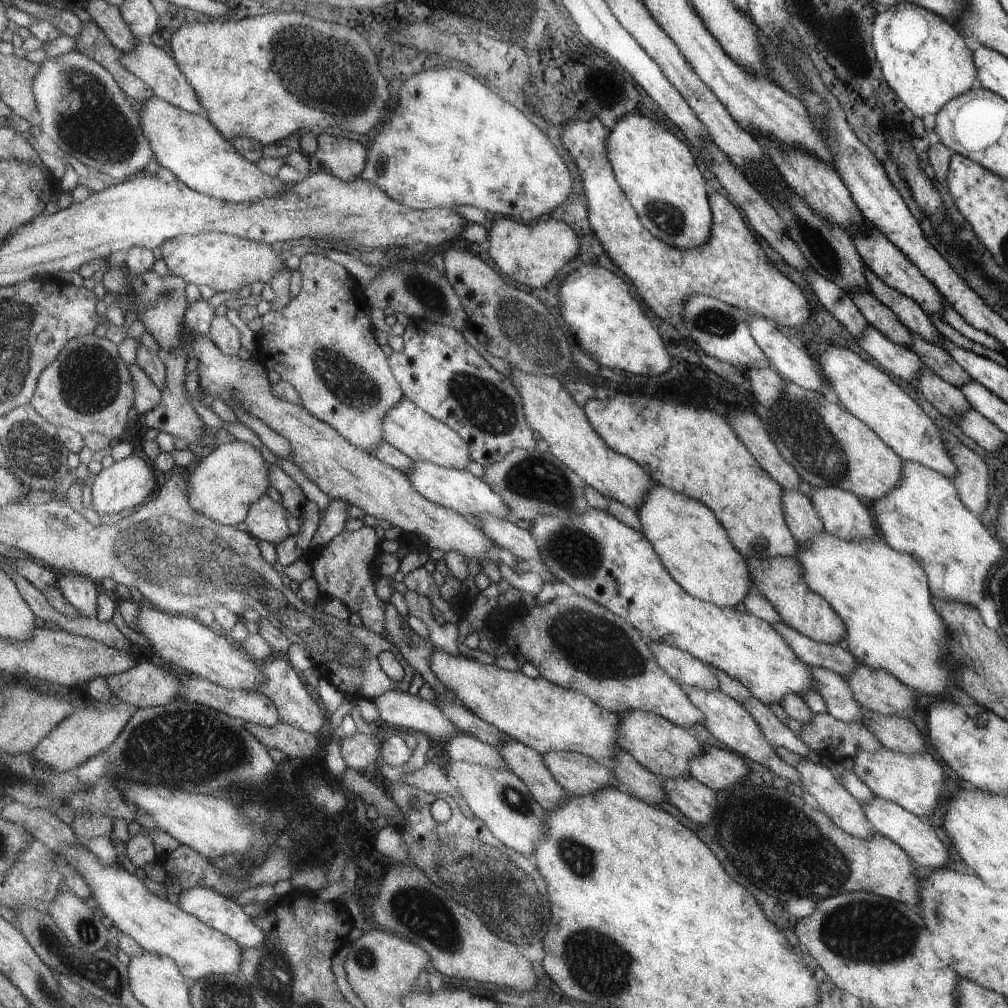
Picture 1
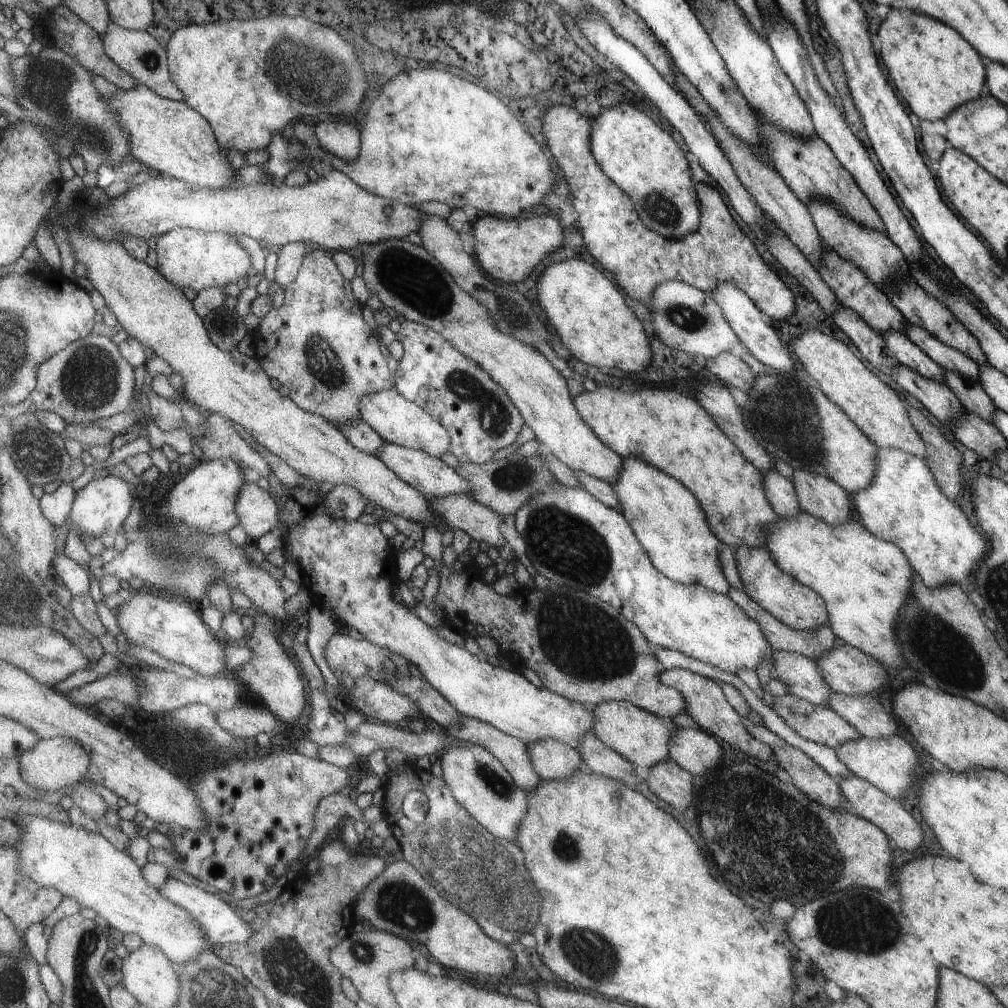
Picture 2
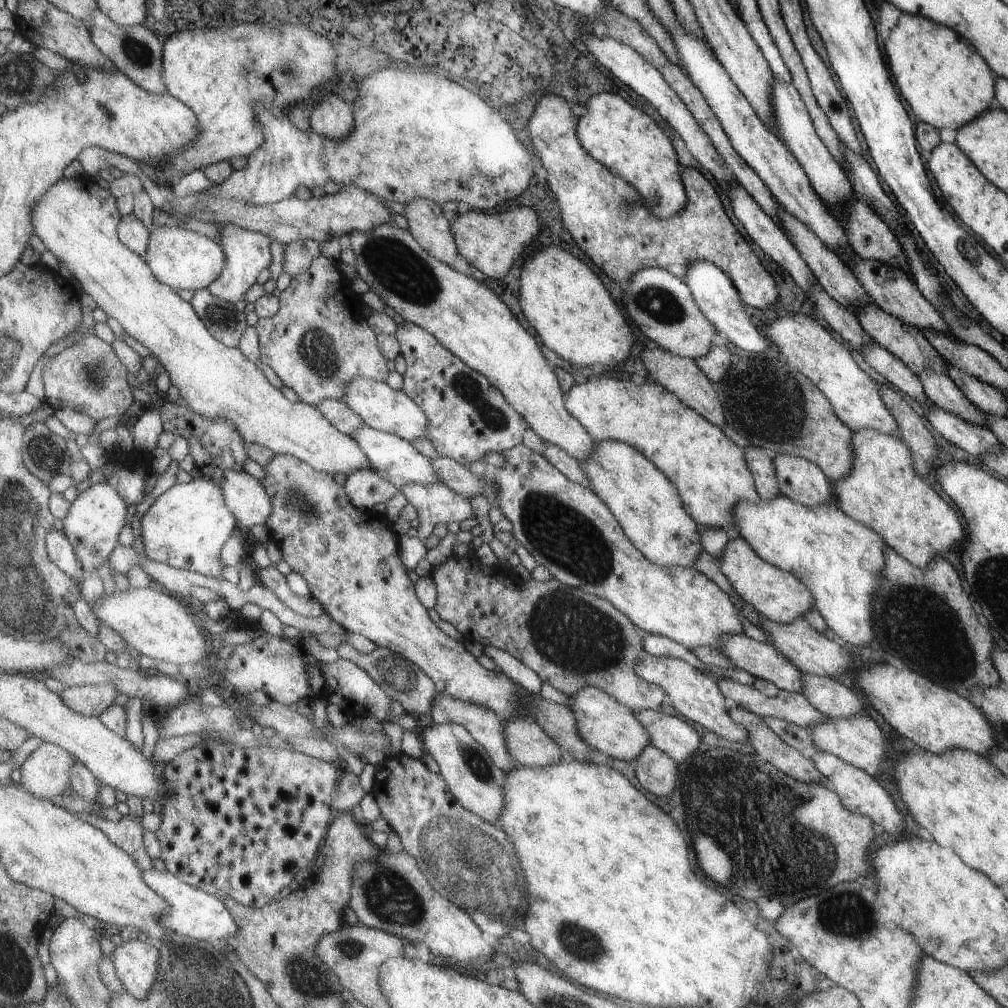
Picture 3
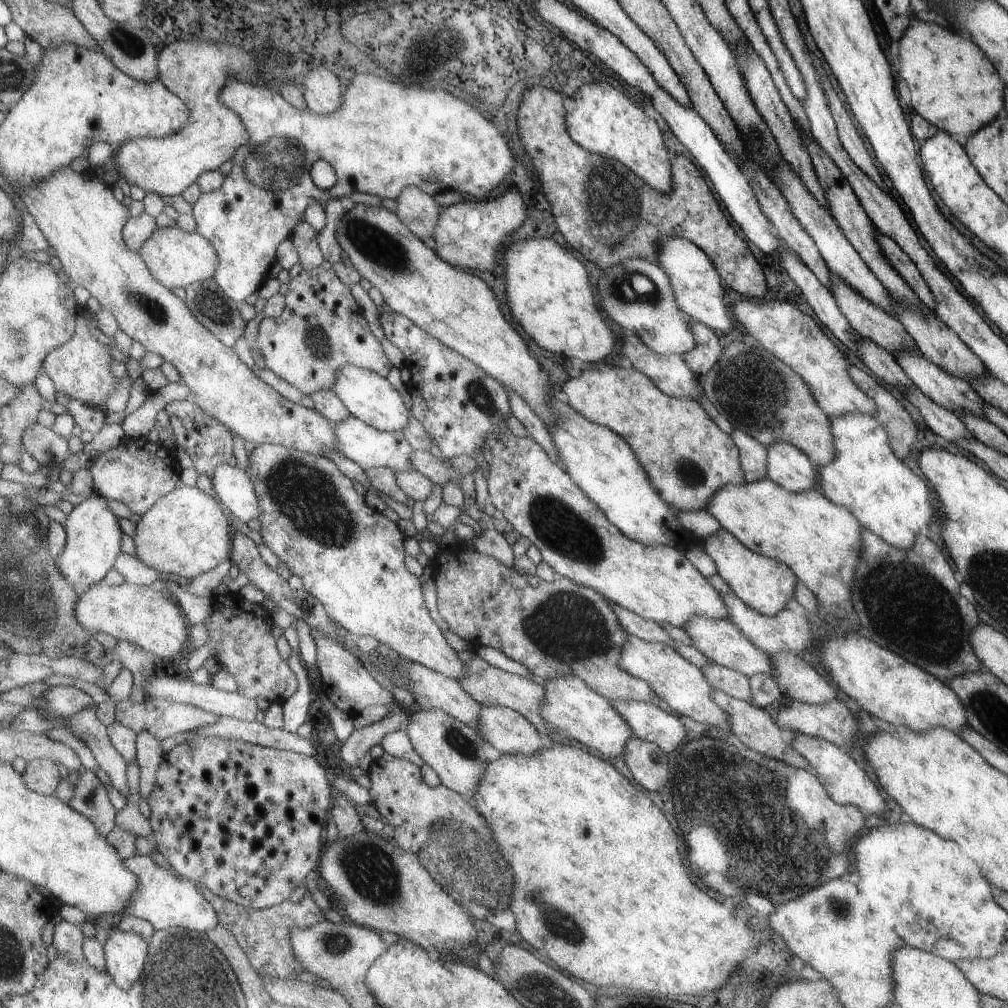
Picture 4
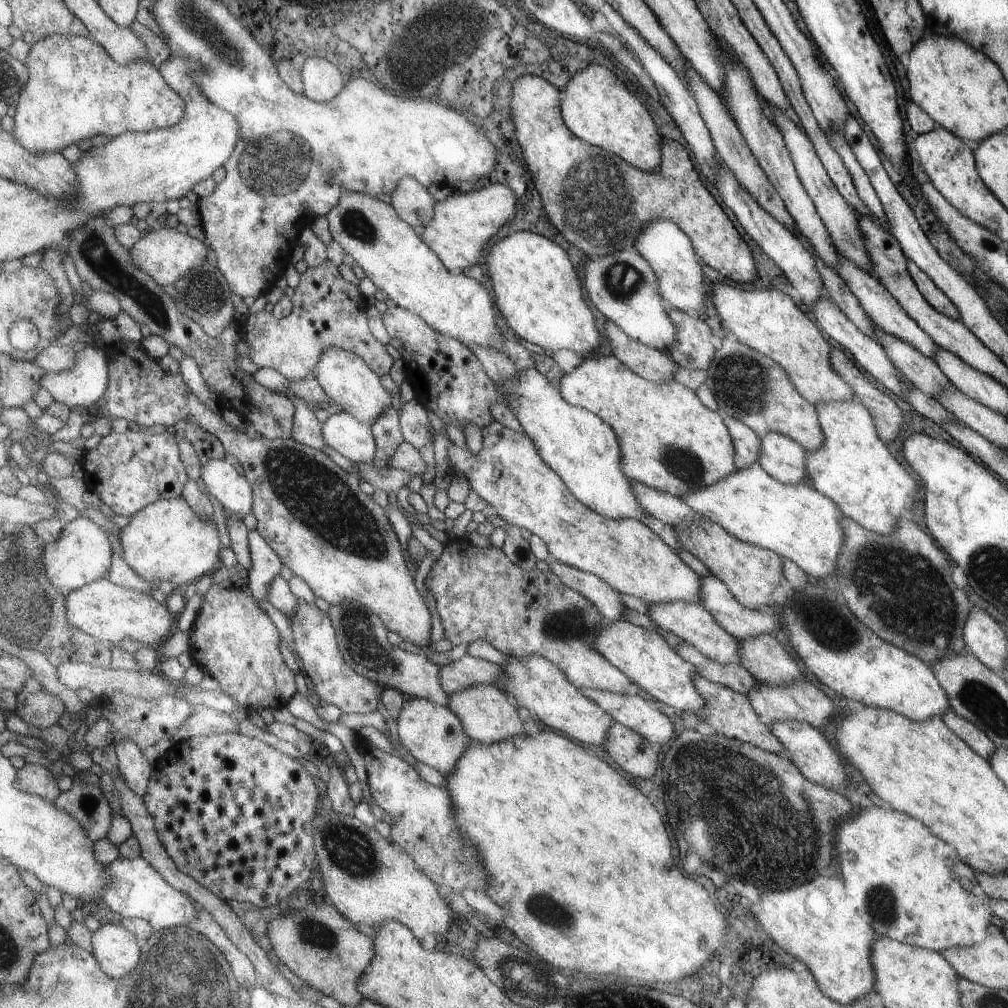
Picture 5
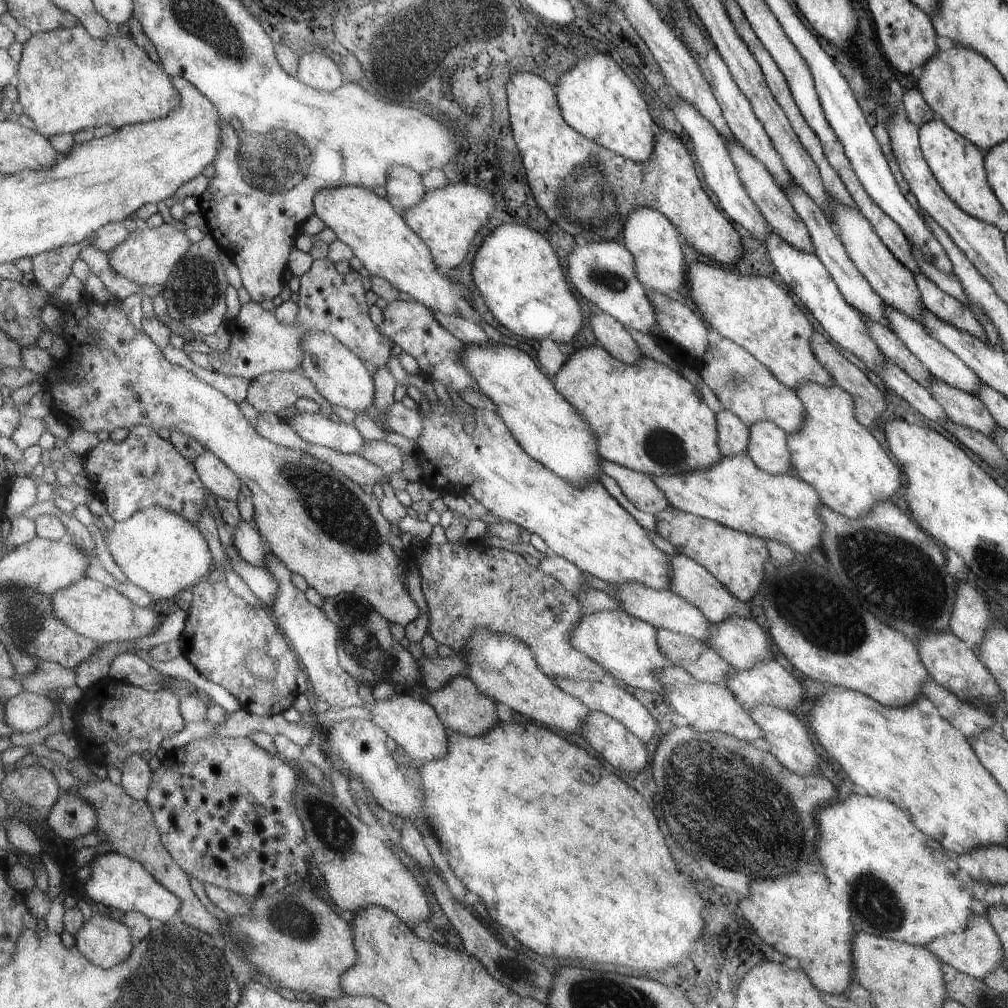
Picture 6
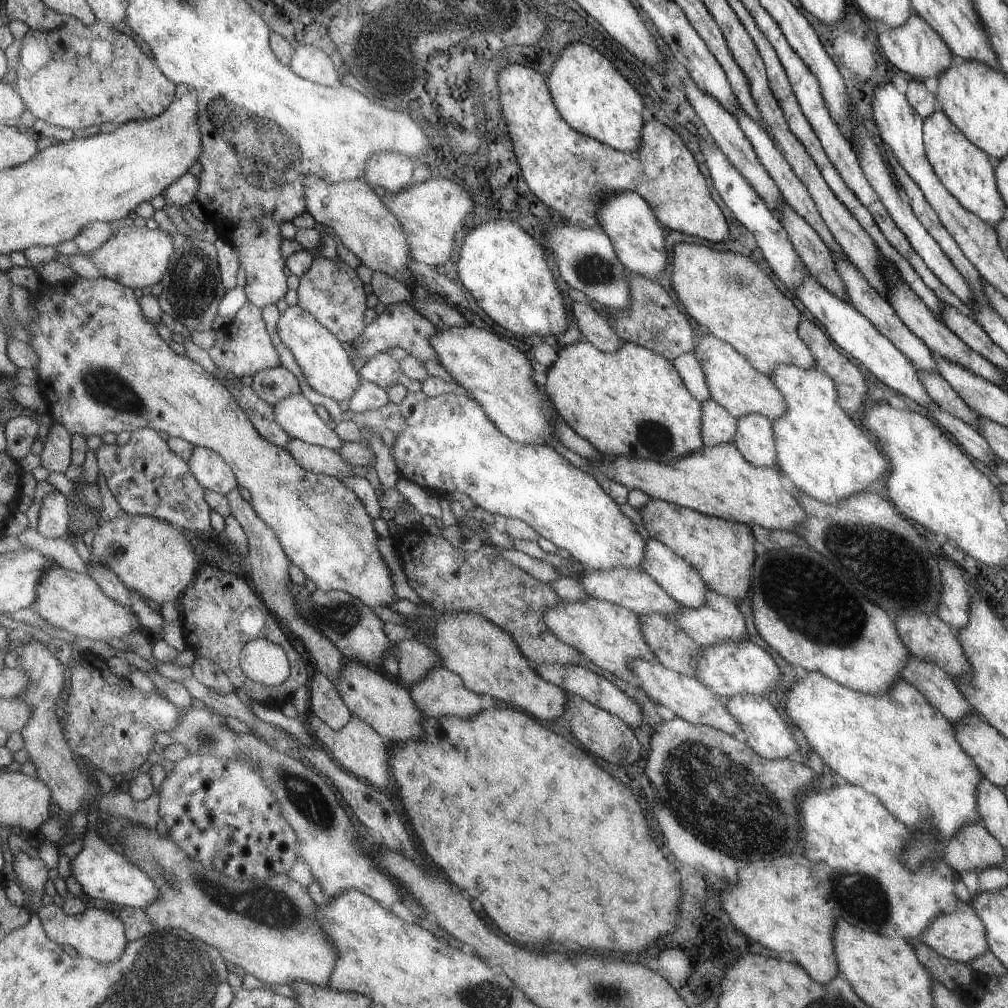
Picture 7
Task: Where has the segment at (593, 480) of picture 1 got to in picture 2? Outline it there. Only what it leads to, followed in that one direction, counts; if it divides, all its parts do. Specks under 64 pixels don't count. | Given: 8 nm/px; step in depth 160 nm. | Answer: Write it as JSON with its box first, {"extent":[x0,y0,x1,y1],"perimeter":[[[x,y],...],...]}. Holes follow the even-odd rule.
{"extent":[361,239,622,482],"perimeter":[[[385,239],[371,246],[361,246],[363,258],[363,279],[371,294],[379,297],[384,306],[394,308],[406,319],[424,324],[442,334],[460,353],[475,361],[497,385],[501,386],[513,401],[515,408],[526,420],[537,442],[542,442],[551,454],[554,454],[571,470],[577,469],[595,478],[610,482],[616,479],[622,457],[613,452],[595,436],[574,407],[569,396],[565,379],[560,372],[555,372],[551,364],[533,347],[516,339],[509,333],[500,331],[492,321],[487,308],[464,291],[451,276],[443,264],[425,248],[412,244],[407,239]]]}

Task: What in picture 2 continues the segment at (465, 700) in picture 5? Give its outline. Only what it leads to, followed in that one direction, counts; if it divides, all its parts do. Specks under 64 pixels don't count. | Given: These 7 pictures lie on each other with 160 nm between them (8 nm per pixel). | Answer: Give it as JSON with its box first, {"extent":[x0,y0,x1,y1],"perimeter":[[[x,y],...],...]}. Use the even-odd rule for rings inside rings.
{"extent":[526,738,579,780],"perimeter":[[[542,738],[527,744],[526,751],[532,768],[541,779],[559,780],[579,771],[579,753],[563,741]]]}

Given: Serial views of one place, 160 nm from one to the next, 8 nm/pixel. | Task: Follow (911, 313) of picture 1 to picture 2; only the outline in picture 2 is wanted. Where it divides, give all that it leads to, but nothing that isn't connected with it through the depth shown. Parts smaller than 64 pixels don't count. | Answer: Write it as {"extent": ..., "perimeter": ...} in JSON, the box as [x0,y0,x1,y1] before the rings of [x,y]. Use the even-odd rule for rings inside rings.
{"extent":[904,325,978,382],"perimeter":[[[910,325],[904,329],[904,334],[914,342],[923,354],[926,354],[937,366],[945,371],[955,371],[966,378],[978,382],[978,364],[961,354],[958,350],[953,350],[939,342],[932,334],[915,325]]]}

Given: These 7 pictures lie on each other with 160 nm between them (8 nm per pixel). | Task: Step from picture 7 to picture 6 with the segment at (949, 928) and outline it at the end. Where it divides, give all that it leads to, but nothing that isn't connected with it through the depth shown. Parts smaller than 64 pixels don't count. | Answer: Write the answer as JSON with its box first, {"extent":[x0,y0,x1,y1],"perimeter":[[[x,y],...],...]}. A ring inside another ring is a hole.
{"extent":[925,915,1002,979],"perimeter":[[[971,915],[963,932],[945,933],[930,940],[925,949],[930,950],[940,962],[974,979],[983,979],[1002,963],[1002,943],[993,925],[984,915]]]}

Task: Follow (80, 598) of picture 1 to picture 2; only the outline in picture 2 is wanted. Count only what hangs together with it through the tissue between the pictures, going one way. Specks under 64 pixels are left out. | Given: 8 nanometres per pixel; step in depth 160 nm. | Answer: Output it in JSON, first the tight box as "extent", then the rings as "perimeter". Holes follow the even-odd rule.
{"extent":[53,553,91,596],"perimeter":[[[63,553],[56,555],[53,563],[56,577],[71,590],[73,596],[89,593],[91,578],[79,562]]]}

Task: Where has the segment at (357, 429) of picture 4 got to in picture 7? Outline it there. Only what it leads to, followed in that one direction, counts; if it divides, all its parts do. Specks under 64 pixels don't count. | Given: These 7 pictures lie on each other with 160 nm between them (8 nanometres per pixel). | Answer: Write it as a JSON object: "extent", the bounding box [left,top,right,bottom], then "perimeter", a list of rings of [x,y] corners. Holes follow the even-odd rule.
{"extent":[274,393,344,451],"perimeter":[[[302,393],[279,401],[274,408],[279,424],[292,436],[312,445],[321,445],[338,451],[344,441],[333,427],[327,426]]]}

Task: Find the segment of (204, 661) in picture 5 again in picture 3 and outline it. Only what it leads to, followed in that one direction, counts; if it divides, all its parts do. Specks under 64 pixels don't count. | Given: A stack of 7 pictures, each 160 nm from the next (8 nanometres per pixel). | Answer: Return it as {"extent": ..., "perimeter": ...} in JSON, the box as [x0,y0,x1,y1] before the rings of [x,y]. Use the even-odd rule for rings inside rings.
{"extent":[225,632,313,707],"perimeter":[[[264,632],[230,651],[225,678],[241,696],[262,690],[270,699],[294,707],[305,696],[313,695],[304,652],[291,640]]]}

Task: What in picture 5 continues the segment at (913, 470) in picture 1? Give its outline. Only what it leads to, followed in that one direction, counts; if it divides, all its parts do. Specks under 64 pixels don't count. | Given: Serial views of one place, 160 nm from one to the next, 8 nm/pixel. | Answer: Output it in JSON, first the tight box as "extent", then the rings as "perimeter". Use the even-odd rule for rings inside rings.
{"extent":[806,400,918,534],"perimeter":[[[843,400],[843,402],[819,402],[815,404],[818,410],[818,422],[822,426],[823,446],[809,452],[806,450],[806,468],[808,483],[813,489],[830,498],[839,506],[844,517],[850,518],[862,528],[879,534],[891,534],[899,517],[909,517],[913,500],[918,496],[915,480],[895,462],[895,458],[887,452],[885,444],[878,438],[873,418],[869,410],[858,401]]]}

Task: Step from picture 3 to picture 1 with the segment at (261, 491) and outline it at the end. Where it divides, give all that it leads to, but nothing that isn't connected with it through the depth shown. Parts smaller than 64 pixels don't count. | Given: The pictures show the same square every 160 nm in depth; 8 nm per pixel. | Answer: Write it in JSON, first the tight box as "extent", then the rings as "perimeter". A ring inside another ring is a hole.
{"extent":[245,495,292,545],"perimeter":[[[263,495],[251,505],[248,512],[245,522],[248,532],[259,542],[267,541],[277,545],[292,534],[285,511],[283,504]]]}

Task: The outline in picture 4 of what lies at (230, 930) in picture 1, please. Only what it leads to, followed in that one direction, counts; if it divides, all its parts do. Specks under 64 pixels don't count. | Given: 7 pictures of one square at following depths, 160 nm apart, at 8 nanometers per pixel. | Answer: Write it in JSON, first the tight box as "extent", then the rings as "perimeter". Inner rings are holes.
{"extent":[124,855,219,933],"perimeter":[[[135,855],[125,861],[126,867],[133,871],[140,880],[136,895],[127,904],[124,914],[147,920],[154,924],[156,931],[181,927],[200,933],[214,929],[219,922],[219,916],[213,904],[199,891],[199,886],[189,879],[173,874],[170,870],[159,866],[150,856]]]}

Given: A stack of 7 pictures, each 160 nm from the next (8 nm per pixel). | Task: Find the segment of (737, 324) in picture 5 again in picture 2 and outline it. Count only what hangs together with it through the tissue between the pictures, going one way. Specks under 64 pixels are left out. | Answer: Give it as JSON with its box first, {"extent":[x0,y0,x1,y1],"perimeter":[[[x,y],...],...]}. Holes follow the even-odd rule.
{"extent":[788,329,926,460],"perimeter":[[[815,329],[801,332],[795,340],[789,342],[788,347],[796,356],[799,366],[805,368],[807,376],[819,384],[831,402],[838,405],[876,446],[903,449],[924,460],[926,445],[911,424],[905,404],[897,398],[897,394],[893,394],[889,386],[885,386],[861,364],[861,358],[857,360],[850,346]]]}

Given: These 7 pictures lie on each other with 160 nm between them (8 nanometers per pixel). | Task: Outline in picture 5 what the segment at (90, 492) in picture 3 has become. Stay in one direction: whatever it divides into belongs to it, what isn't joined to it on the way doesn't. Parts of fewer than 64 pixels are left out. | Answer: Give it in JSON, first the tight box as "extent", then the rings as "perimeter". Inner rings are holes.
{"extent":[43,515,115,596],"perimeter":[[[84,515],[65,524],[59,540],[45,542],[43,560],[47,568],[47,578],[68,596],[72,591],[103,579],[103,576],[107,577],[115,556],[108,533]]]}

